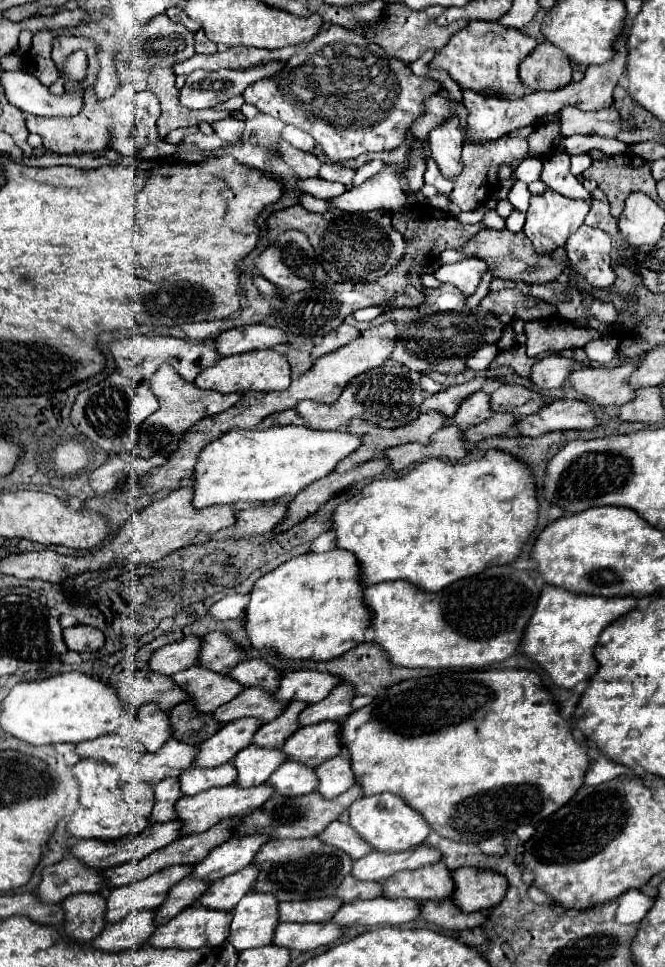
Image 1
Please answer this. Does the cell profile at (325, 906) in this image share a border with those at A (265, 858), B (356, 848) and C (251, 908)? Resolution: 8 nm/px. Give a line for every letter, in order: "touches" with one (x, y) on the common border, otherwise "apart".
A: touches (306, 898)
B: apart
C: touches (278, 912)

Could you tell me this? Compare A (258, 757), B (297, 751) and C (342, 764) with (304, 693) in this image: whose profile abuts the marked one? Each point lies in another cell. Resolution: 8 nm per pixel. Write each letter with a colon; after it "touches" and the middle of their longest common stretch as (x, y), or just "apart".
A: apart
B: apart
C: apart

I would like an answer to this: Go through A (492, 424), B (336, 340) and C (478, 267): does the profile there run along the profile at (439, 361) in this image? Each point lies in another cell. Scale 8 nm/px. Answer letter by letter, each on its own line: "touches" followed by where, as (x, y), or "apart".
A: apart
B: touches (352, 325)
C: touches (456, 287)

